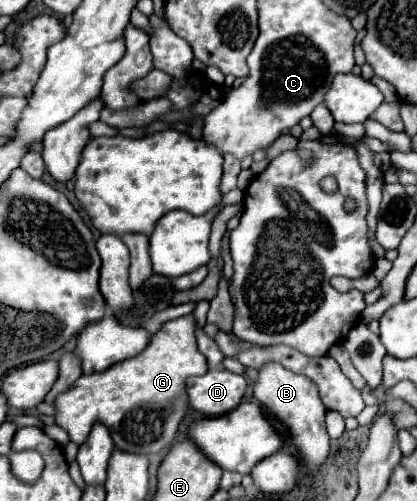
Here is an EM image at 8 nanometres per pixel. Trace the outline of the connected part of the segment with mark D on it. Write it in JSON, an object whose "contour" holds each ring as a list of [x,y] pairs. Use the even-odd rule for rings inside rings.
{"contour":[[[215,367],[205,375],[189,377],[185,391],[191,409],[205,417],[219,417],[233,411],[241,403],[245,387],[247,381],[243,375]]]}

